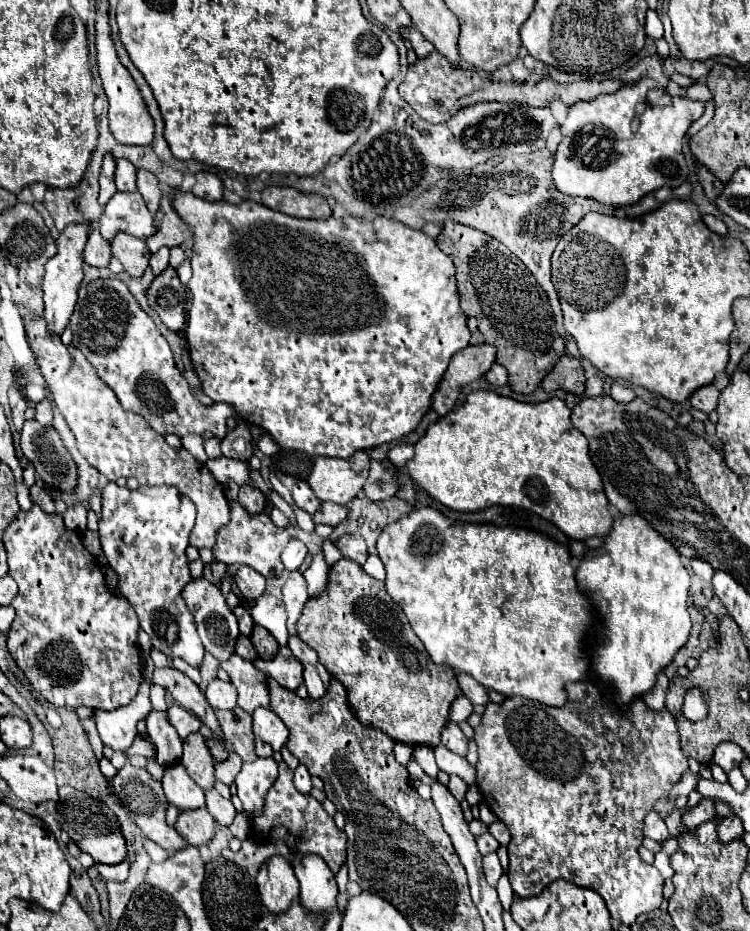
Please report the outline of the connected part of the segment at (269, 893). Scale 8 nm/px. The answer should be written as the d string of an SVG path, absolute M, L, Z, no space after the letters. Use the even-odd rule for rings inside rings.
M269 858L259 874L257 874L257 888L263 906L271 914L281 914L285 912L293 898L299 896L299 882L293 874L293 868L281 858Z

